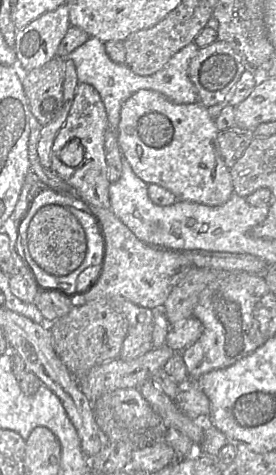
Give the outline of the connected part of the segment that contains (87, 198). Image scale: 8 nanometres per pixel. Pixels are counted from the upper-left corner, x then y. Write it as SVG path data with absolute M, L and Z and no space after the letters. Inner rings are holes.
M79 83L65 125L57 134L51 152L51 167L58 176L75 189L76 196L89 207L111 208L109 198L110 181L105 154L105 132L109 128L107 112L98 91L87 83ZM73 139L80 140L84 147L84 159L78 166L71 167L62 161L63 148Z

